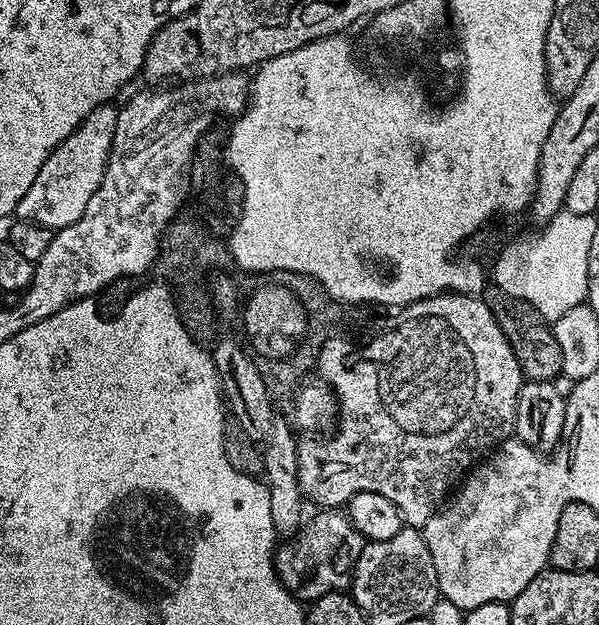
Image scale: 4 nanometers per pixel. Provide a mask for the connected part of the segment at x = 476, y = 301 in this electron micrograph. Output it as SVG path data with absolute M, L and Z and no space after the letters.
M445 292L433 294L430 298L420 298L409 306L397 309L380 326L380 331L369 340L365 346L348 346L347 337L337 337L330 340L321 352L318 374L334 391L338 407L338 421L334 426L333 438L308 436L299 443L297 448L297 482L305 499L317 498L324 508L340 508L362 492L374 492L378 496L386 496L390 504L400 509L400 517L409 527L423 528L426 520L441 509L442 503L453 493L454 487L487 455L496 449L506 438L513 437L516 429L516 405L520 385L525 382L524 373L520 370L518 360L514 356L514 348L502 336L502 328L498 320L490 312L483 297L471 294Z

